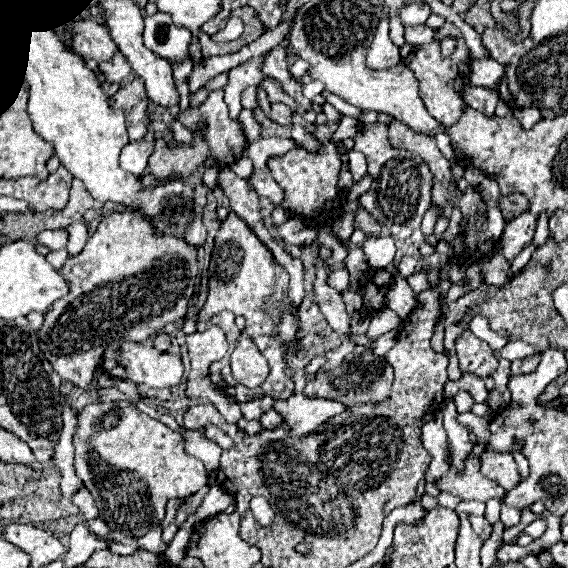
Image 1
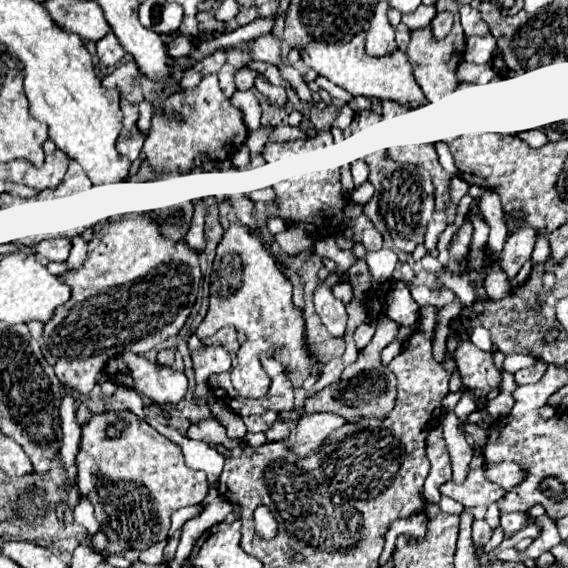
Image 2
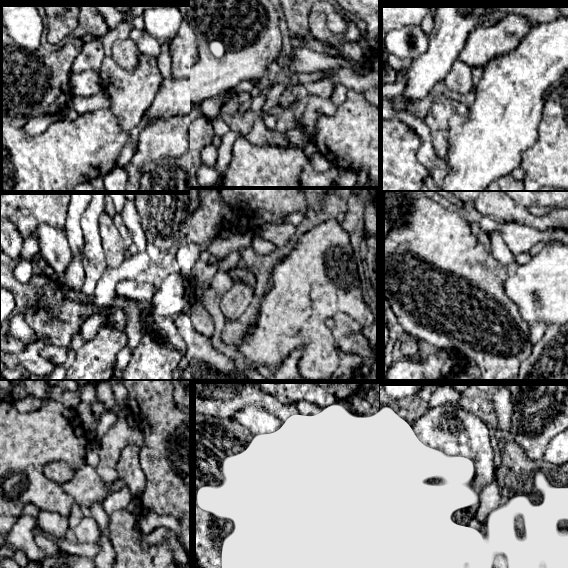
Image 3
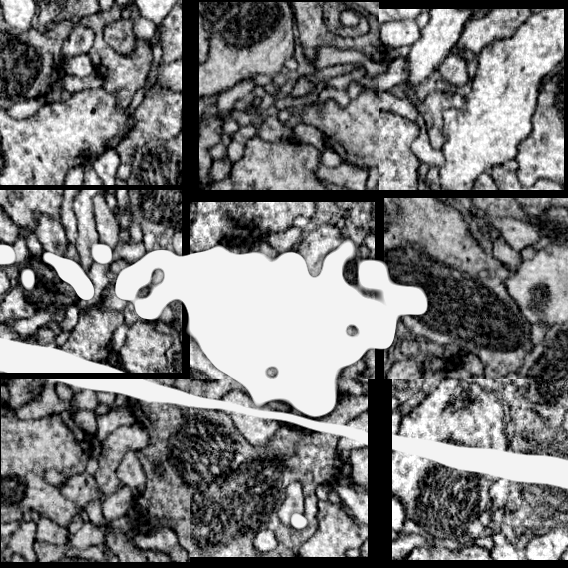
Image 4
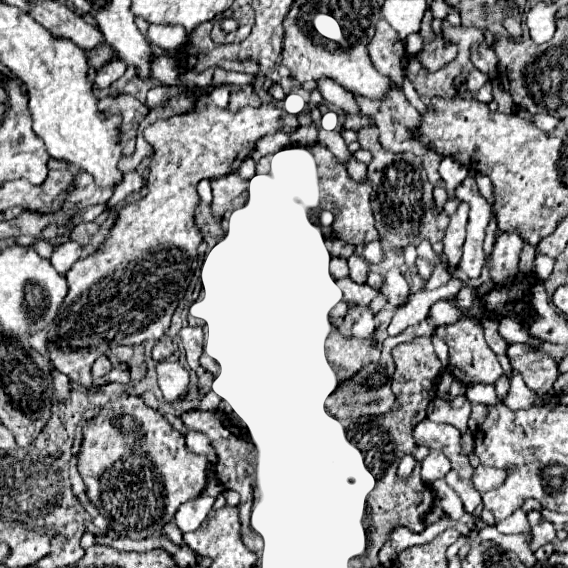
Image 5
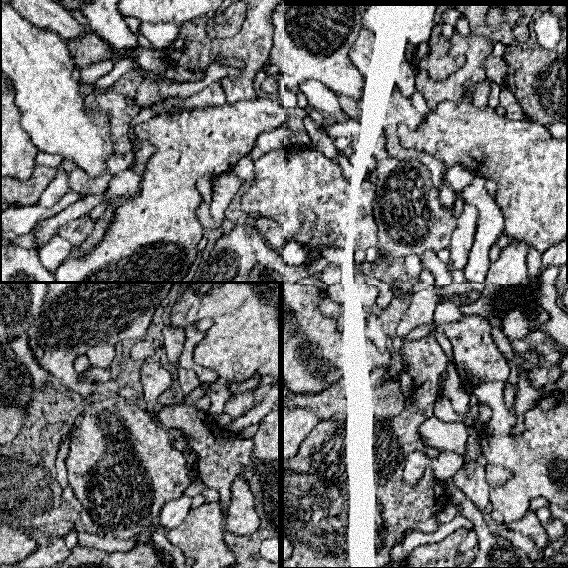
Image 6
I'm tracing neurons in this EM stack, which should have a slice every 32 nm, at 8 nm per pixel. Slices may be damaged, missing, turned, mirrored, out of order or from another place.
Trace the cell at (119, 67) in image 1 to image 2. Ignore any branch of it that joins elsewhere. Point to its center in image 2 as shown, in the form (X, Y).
(110, 52)

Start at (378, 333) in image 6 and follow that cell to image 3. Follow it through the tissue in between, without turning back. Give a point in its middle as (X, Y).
(202, 322)

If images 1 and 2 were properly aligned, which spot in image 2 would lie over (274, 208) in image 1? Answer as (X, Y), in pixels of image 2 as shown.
(276, 216)

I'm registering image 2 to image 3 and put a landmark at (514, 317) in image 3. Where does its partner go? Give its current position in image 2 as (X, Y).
(59, 320)

